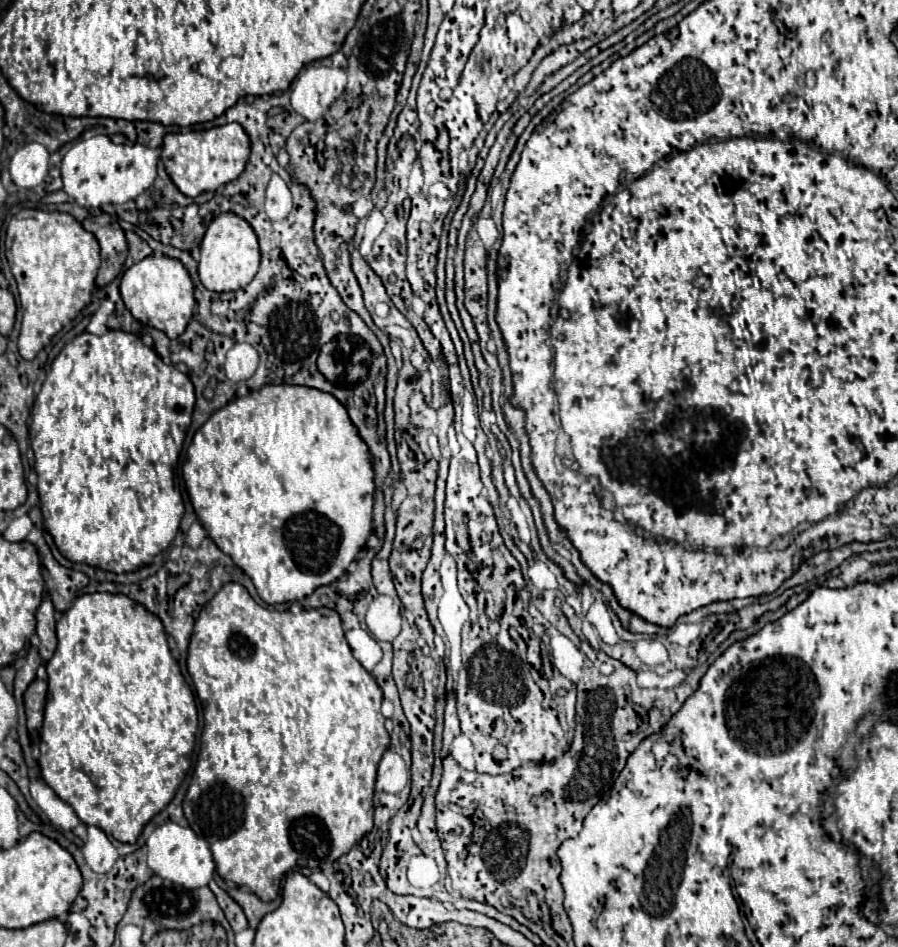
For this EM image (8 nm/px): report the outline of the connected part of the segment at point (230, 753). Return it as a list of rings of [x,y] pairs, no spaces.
[[[227,582],[201,610],[194,624],[187,654],[187,670],[191,674],[197,698],[203,706],[203,734],[199,762],[193,770],[191,784],[183,800],[183,812],[189,828],[209,842],[217,874],[223,880],[231,880],[237,886],[249,888],[263,902],[277,896],[281,878],[295,866],[323,868],[331,866],[339,856],[347,854],[367,832],[373,828],[373,790],[375,774],[381,754],[389,748],[389,734],[385,730],[385,716],[381,714],[381,688],[375,678],[355,660],[341,628],[341,618],[330,608],[302,609],[299,613],[276,610],[274,606],[261,606],[249,596],[249,592],[237,584]]]

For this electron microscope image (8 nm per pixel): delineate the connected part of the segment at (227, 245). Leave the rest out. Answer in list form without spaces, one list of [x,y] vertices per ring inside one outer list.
[[[233,212],[219,214],[207,228],[201,242],[199,280],[211,292],[233,292],[245,288],[259,270],[259,244],[253,228]]]

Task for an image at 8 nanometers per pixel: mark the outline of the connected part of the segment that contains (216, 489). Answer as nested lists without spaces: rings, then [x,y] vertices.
[[[263,386],[257,392],[249,392],[245,398],[237,398],[217,410],[193,436],[193,442],[187,450],[187,462],[183,464],[183,480],[187,494],[191,498],[193,510],[207,530],[209,538],[233,558],[233,562],[251,578],[257,588],[257,594],[267,604],[285,604],[293,600],[301,600],[309,596],[317,586],[331,584],[333,580],[341,578],[347,566],[355,560],[359,550],[365,546],[367,536],[371,534],[371,520],[373,520],[373,470],[369,462],[369,450],[361,438],[357,438],[357,430],[349,422],[345,406],[337,402],[331,394],[325,394],[315,388],[307,386]]]

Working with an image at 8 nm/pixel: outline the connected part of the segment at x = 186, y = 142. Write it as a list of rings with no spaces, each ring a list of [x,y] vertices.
[[[239,124],[215,126],[203,132],[187,132],[187,134],[167,134],[161,146],[161,160],[173,184],[185,196],[199,196],[203,192],[213,192],[219,186],[235,180],[249,158],[249,136]]]

